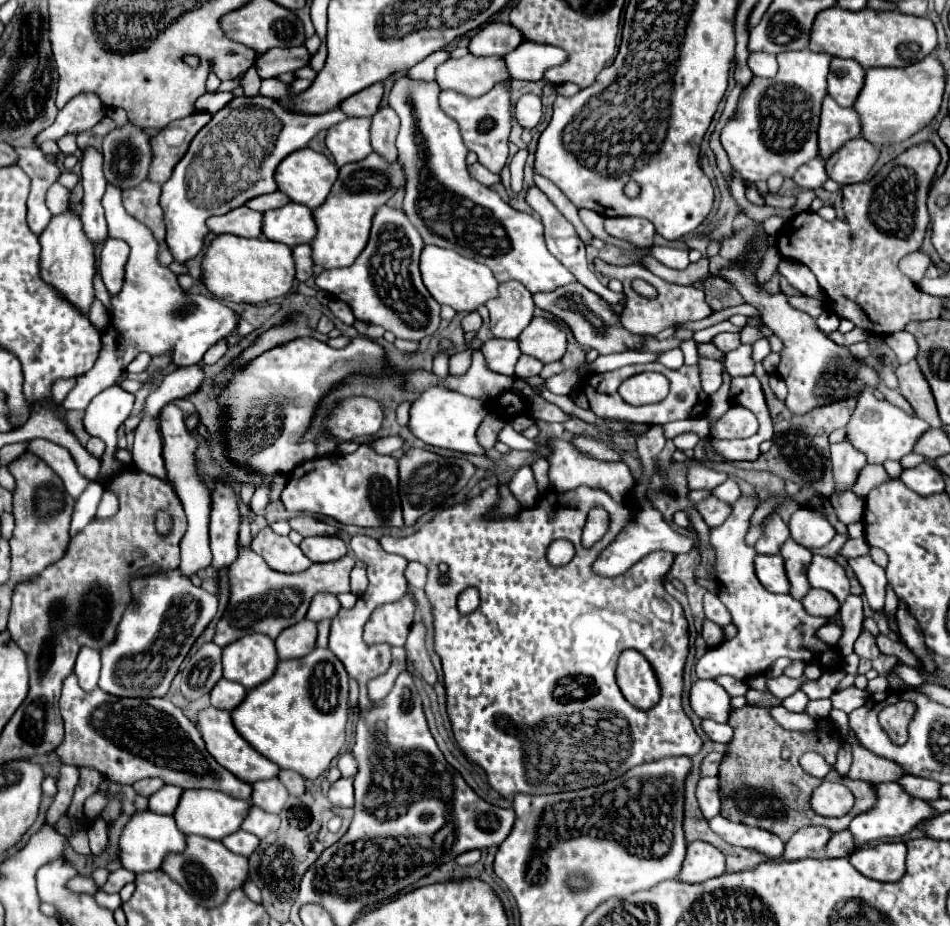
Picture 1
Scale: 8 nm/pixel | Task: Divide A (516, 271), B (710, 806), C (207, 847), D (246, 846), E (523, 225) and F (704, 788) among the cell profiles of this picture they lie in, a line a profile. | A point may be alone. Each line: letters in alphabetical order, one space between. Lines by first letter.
A E
B F
C
D

